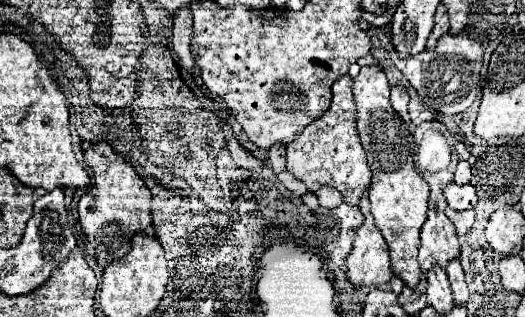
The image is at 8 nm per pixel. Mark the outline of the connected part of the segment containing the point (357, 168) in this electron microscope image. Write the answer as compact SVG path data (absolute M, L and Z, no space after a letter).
M344 74L332 86L334 98L330 110L304 128L304 132L286 146L286 170L292 172L300 182L308 186L310 192L318 192L322 186L336 188L344 202L358 206L364 190L370 184L370 168L366 164L366 154L360 146L356 132L356 106L352 98L352 78Z

